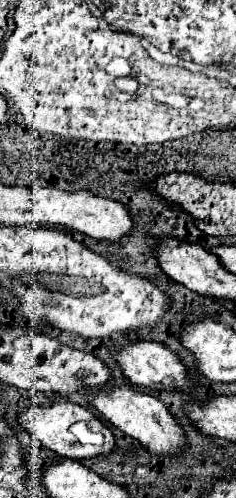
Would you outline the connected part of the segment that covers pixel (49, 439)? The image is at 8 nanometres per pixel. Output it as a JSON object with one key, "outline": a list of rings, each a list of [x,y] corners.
{"outline":[[[57,401],[49,407],[27,407],[23,413],[17,415],[17,423],[29,431],[43,447],[47,447],[49,451],[61,455],[61,457],[69,457],[69,459],[87,459],[87,457],[95,457],[95,455],[107,455],[111,451],[115,451],[115,437],[113,433],[87,409],[69,401]]]}

